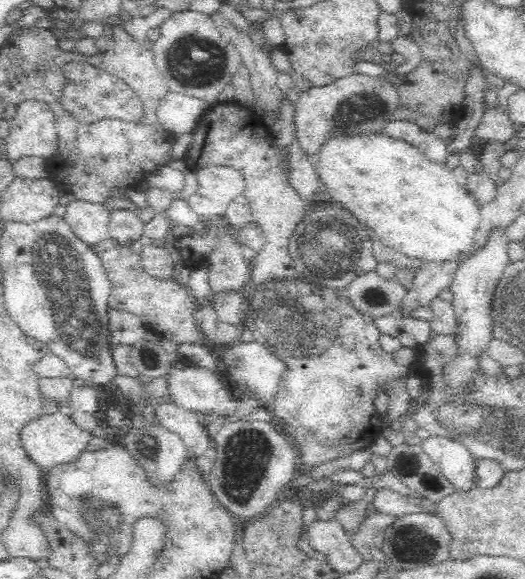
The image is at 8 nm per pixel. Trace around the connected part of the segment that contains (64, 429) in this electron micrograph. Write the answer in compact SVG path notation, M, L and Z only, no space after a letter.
M54 413L45 414L30 421L25 429L22 429L21 437L29 457L48 472L56 465L76 463L79 457L87 451L87 446L92 440L93 434L77 426L71 415Z

